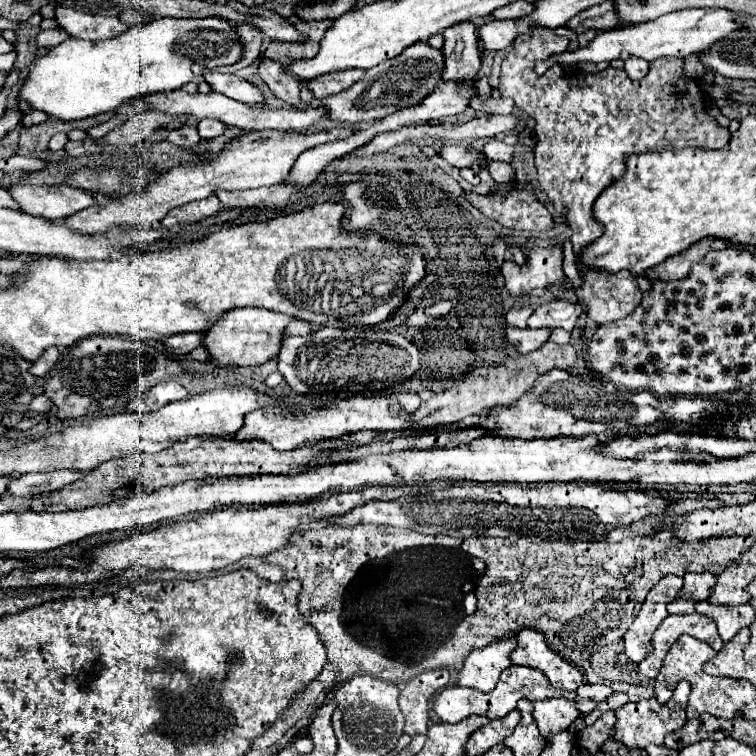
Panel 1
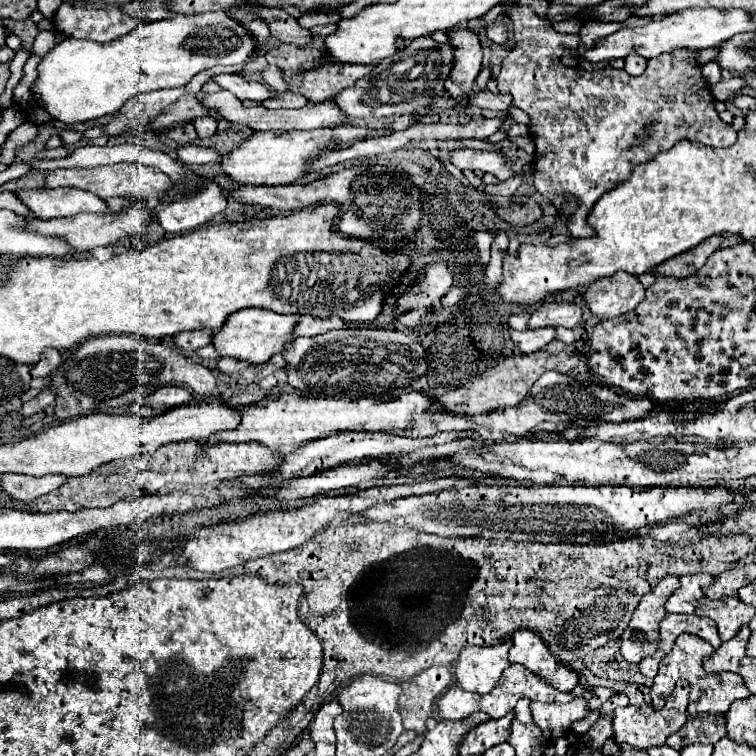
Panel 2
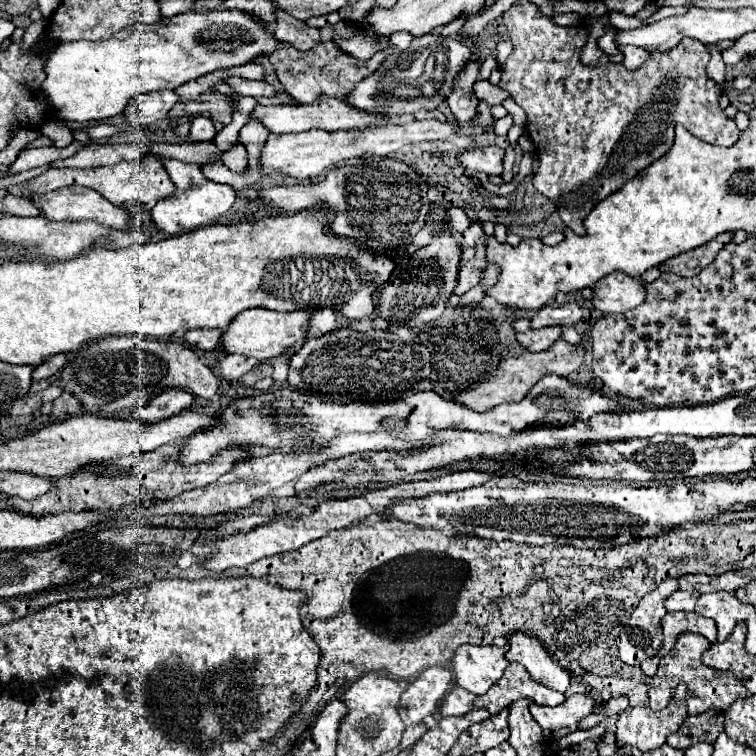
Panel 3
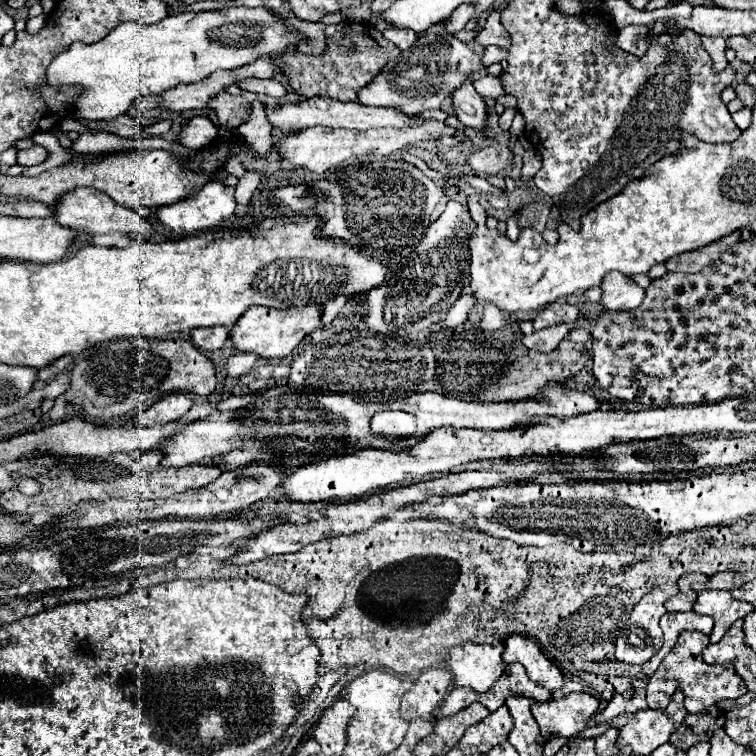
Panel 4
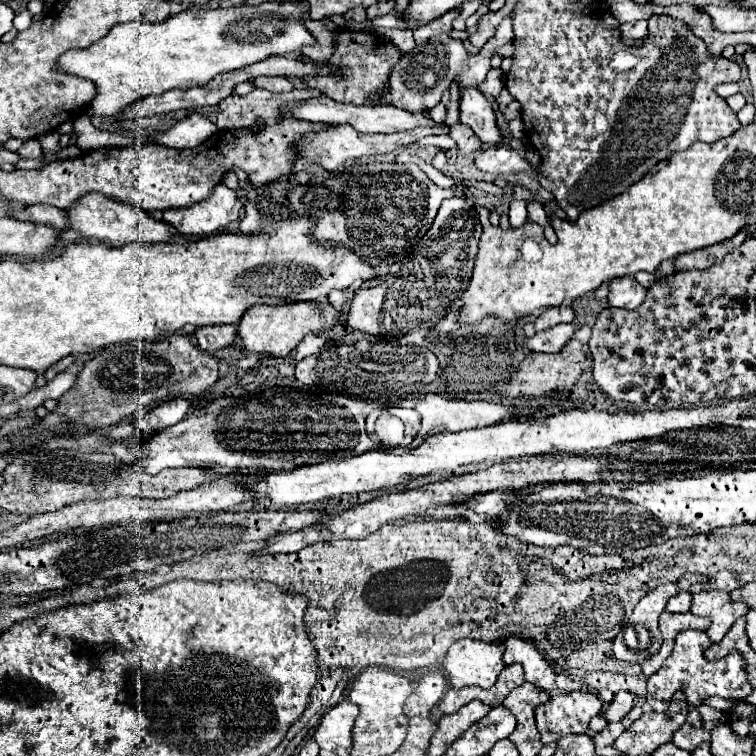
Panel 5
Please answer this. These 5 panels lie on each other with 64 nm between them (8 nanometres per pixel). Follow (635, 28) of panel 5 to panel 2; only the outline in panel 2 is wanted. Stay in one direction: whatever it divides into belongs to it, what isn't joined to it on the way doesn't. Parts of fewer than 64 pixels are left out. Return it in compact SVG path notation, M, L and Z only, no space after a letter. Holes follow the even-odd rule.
M632 52L630 56L626 56L624 62L626 62L624 70L626 70L630 76L640 76L640 74L644 72L644 68L646 68L646 58L638 56L636 52Z

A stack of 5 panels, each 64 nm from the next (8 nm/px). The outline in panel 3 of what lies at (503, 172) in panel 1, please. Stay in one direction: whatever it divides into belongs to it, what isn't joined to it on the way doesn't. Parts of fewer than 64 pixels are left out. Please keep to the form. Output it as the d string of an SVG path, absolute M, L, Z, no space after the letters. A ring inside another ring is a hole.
M498 146L474 148L474 150L462 152L462 154L458 156L458 160L460 160L460 164L462 164L466 170L476 170L476 172L500 176L500 174L502 174L504 150L500 150Z

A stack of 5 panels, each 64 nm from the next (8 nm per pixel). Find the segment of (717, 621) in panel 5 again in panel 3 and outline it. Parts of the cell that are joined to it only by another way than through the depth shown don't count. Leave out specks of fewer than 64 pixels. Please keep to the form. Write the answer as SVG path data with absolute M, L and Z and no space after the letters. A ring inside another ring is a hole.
M714 592L714 594L702 594L696 602L694 612L712 618L718 626L718 642L724 642L732 634L734 626L738 622L744 622L754 612L754 608L742 604L730 592Z

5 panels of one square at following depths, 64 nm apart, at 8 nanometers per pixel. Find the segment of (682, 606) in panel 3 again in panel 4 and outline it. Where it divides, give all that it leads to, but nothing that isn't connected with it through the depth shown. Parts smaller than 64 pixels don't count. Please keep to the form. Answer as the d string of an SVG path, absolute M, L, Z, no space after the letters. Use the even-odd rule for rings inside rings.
M686 574L680 580L680 592L672 598L666 600L666 610L668 612L684 612L684 610L692 610L694 602L696 602L696 592L690 588L692 582L706 582L708 578L702 574Z

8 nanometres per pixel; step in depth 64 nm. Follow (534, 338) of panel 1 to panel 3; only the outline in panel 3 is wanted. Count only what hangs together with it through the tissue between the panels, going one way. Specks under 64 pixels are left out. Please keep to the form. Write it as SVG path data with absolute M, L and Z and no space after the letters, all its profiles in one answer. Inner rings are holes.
M548 326L548 328L516 334L516 340L528 352L542 352L542 350L550 348L560 338L560 332L562 332L560 326Z

